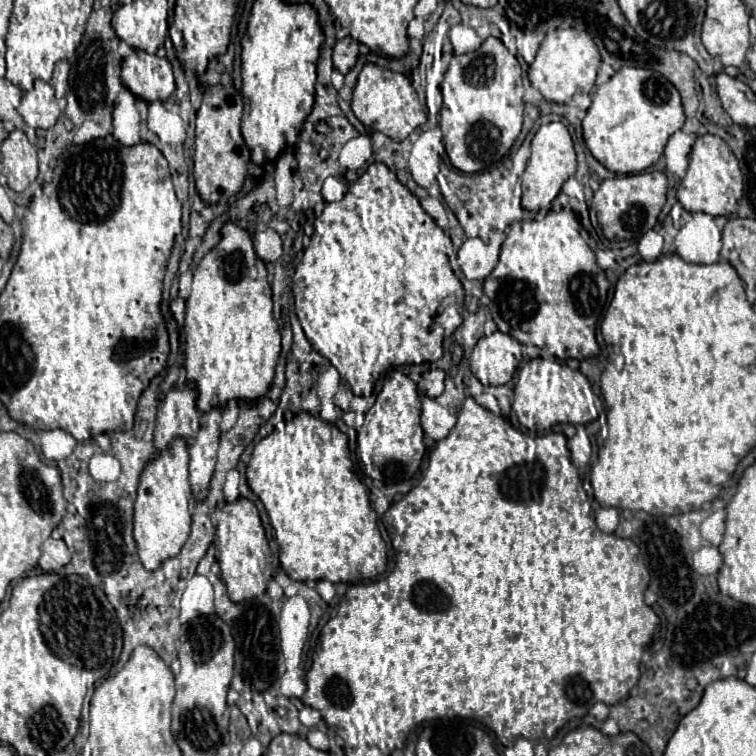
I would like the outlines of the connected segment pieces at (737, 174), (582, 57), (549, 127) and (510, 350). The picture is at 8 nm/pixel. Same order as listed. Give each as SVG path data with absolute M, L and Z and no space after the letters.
M704 134L696 138L690 152L690 166L686 176L682 178L682 184L676 190L676 198L688 212L730 216L738 210L738 202L742 198L742 172L736 156L720 136Z
M556 28L550 30L540 44L536 60L530 64L528 78L530 84L540 90L540 94L550 102L566 104L570 102L572 94L584 92L590 94L596 74L600 68L600 52L588 32L578 32L576 28Z
M550 122L538 128L532 140L532 156L522 174L522 206L526 210L538 212L548 206L560 192L562 184L576 174L576 152L572 146L572 136L562 122Z
M496 330L478 340L470 356L470 370L486 386L508 384L522 360L522 345L512 336Z

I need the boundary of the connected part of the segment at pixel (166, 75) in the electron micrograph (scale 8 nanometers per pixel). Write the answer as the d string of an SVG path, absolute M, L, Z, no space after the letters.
M142 50L122 62L122 84L146 102L164 102L176 88L170 62Z

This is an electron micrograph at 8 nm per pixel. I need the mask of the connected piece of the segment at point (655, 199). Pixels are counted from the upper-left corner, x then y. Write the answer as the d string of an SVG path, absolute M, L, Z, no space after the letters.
M640 172L626 178L608 178L594 192L594 208L598 214L598 224L608 240L638 240L644 232L652 230L662 206L666 204L668 180L664 172Z

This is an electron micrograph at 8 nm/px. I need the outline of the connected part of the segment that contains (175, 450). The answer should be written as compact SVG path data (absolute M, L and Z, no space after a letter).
M174 440L168 450L160 452L156 458L150 460L150 464L144 468L140 476L140 486L138 486L138 498L134 504L134 540L138 546L138 556L140 562L144 564L146 570L154 572L158 570L168 558L174 558L182 546L186 544L190 536L190 484L188 484L188 448L184 440Z

